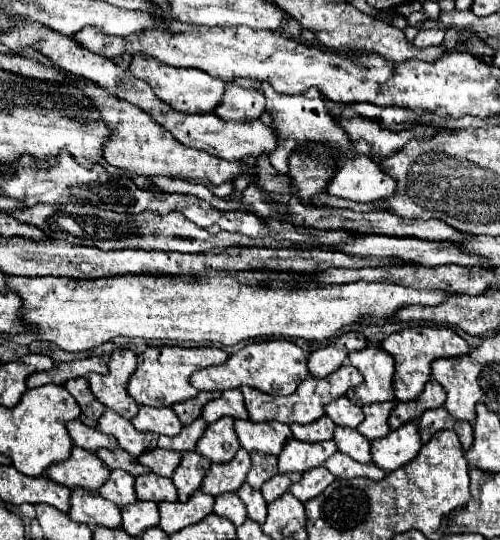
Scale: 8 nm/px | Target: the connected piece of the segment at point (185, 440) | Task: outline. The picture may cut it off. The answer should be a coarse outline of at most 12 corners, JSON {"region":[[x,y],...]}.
{"region":[[202,417],[176,437],[158,439],[170,451],[194,451],[208,423]]}

